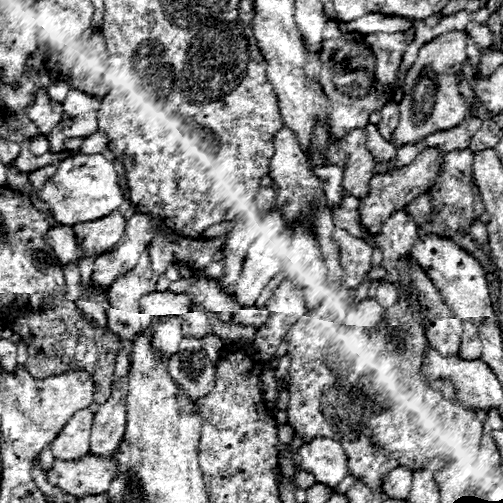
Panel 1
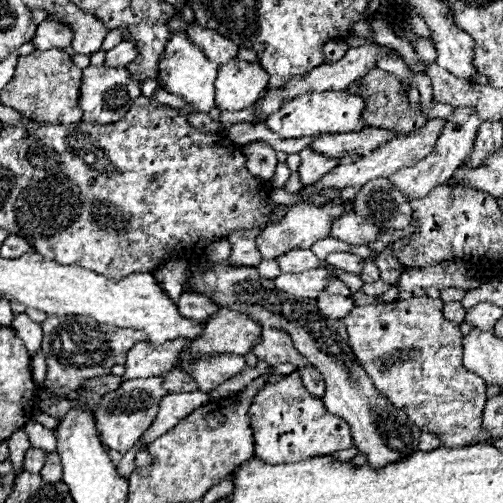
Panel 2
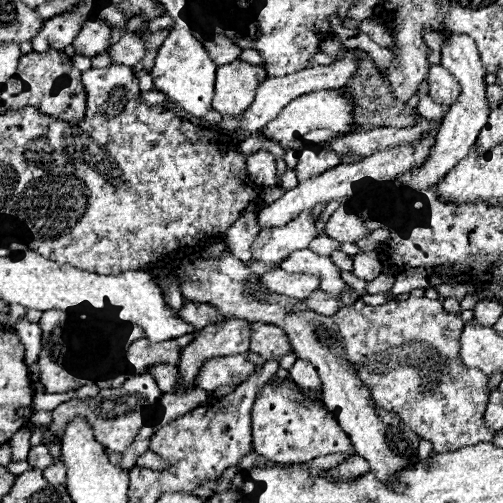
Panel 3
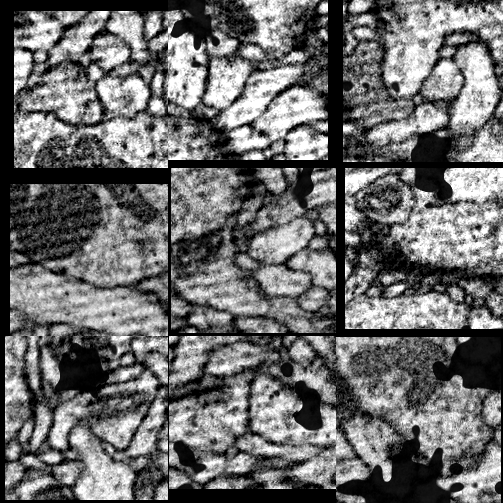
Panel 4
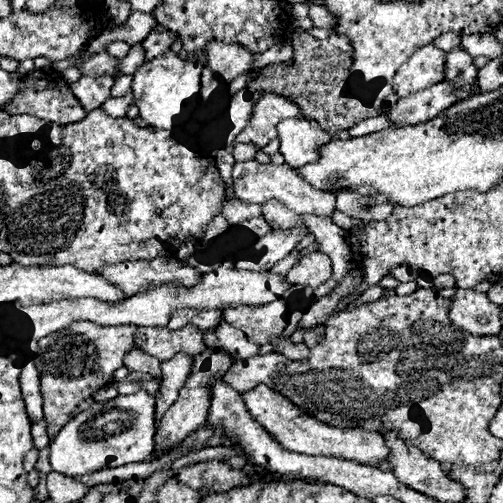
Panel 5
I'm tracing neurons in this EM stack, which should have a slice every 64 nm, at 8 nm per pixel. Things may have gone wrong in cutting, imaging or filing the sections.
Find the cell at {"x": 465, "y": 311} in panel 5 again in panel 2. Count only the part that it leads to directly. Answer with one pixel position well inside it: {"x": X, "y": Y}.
{"x": 496, "y": 360}

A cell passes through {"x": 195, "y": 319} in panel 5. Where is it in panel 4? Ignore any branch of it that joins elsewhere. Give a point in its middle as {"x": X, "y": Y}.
{"x": 178, "y": 306}

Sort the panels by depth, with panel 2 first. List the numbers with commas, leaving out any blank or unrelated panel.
2, 3, 4, 1, 5

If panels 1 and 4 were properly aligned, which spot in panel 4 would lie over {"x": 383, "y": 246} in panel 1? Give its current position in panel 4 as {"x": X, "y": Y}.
{"x": 247, "y": 344}

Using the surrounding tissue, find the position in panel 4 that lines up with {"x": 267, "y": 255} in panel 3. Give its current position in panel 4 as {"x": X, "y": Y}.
{"x": 270, "y": 252}

